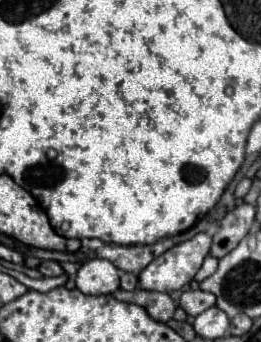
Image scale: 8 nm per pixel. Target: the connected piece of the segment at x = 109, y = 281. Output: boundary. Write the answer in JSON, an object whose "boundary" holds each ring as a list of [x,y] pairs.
{"boundary":[[[102,258],[88,260],[76,274],[76,288],[88,296],[112,294],[120,288],[118,270],[108,260]]]}

